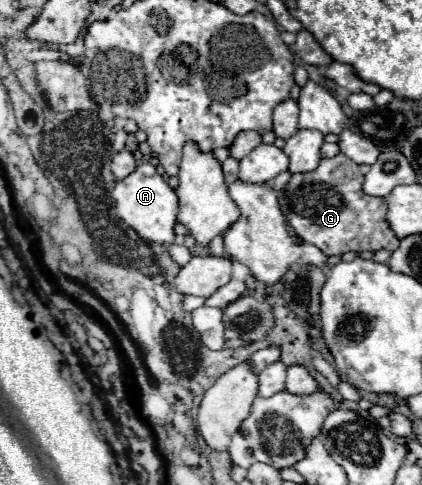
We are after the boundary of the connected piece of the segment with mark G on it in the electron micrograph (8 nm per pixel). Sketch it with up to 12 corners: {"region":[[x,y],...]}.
{"region":[[348,156],[292,174],[296,236],[326,256],[390,250],[388,200]]}

